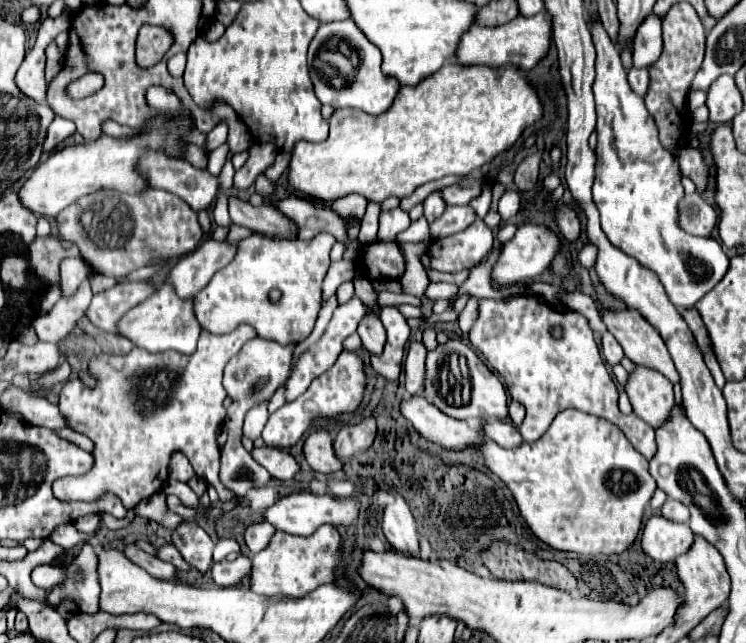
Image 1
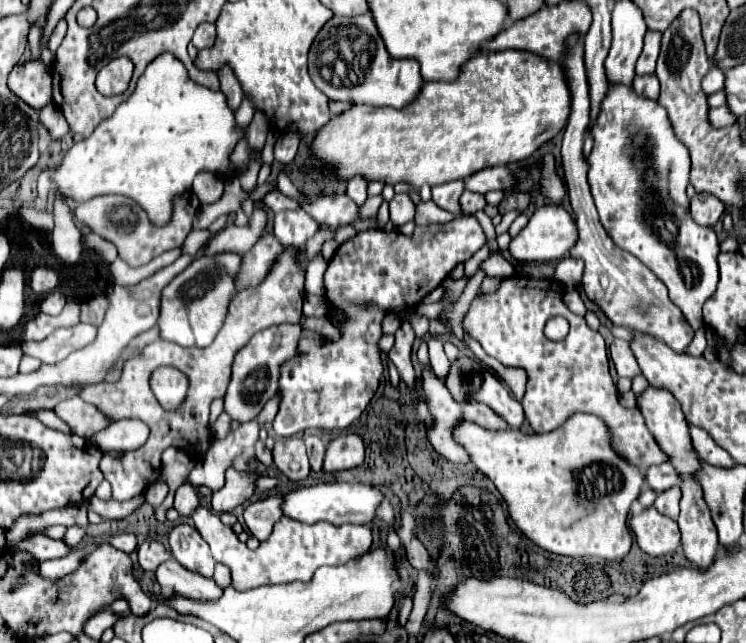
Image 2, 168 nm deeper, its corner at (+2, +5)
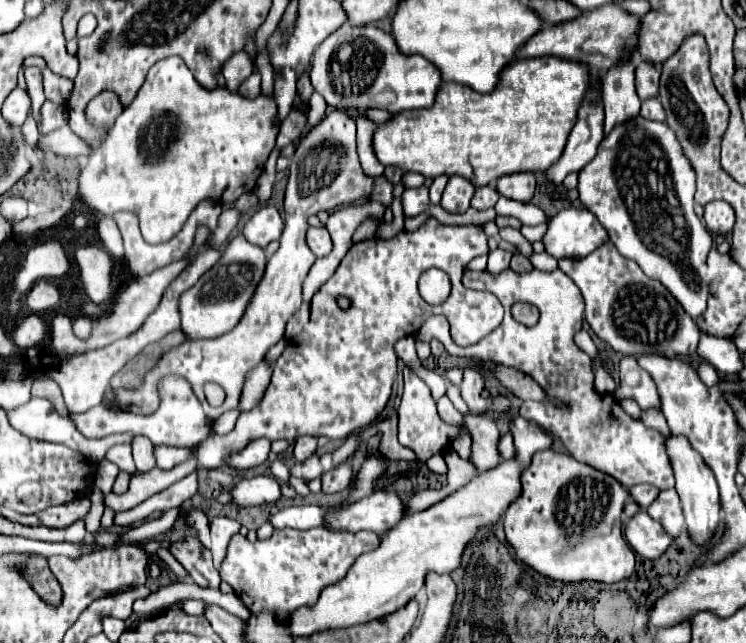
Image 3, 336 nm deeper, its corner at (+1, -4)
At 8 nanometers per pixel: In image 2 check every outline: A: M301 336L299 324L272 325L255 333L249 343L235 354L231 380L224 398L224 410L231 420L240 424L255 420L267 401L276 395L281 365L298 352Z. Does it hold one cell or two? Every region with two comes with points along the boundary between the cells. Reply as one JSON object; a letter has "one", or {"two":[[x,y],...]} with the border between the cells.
{"A":"one"}

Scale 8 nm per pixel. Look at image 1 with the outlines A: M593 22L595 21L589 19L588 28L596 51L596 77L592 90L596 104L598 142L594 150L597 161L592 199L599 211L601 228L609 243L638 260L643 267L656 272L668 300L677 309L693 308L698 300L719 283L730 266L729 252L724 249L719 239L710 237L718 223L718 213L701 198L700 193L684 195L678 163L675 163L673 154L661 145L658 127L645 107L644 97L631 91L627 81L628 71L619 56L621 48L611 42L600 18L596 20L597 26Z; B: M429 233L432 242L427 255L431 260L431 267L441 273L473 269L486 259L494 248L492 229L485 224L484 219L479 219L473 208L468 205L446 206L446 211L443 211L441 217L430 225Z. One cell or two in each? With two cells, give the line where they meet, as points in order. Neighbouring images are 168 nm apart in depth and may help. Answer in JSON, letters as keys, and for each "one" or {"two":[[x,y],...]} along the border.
{"A":{"two":[[684,195],[677,203],[677,224],[686,233],[709,237]]},"B":{"two":[[477,216],[460,231],[432,240]]}}

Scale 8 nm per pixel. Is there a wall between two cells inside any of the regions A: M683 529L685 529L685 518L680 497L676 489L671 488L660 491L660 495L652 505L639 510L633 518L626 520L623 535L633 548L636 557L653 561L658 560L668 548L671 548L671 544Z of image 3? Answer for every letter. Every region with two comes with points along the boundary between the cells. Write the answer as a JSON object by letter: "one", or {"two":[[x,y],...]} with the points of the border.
{"A":{"two":[[647,509],[647,512],[674,539]]}}

